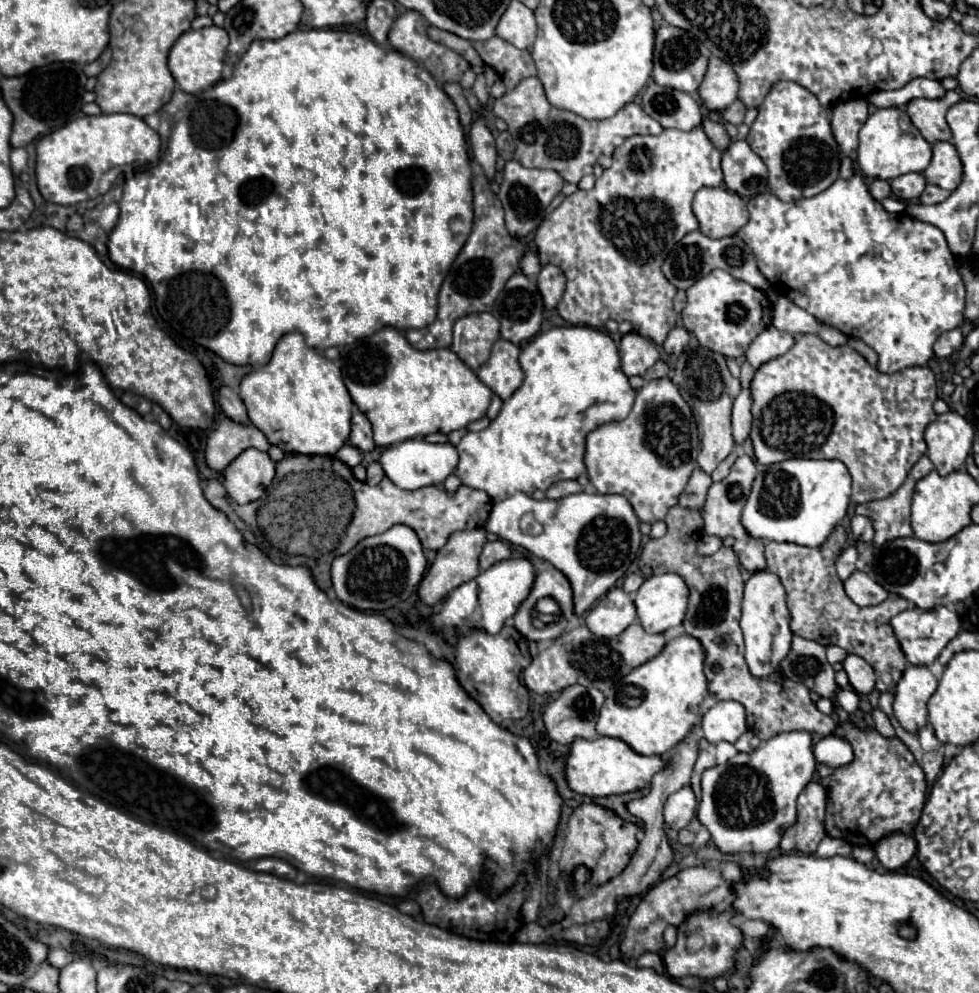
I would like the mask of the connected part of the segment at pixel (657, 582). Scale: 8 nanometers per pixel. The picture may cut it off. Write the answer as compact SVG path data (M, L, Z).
M675 573L653 575L637 591L635 605L637 605L639 623L649 633L665 633L669 627L681 625L681 621L685 617L685 611L687 611L687 601L689 601L689 589L679 575L675 575Z

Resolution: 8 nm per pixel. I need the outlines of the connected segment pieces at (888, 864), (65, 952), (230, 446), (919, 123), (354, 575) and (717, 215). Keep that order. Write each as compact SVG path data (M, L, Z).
M893 833L889 837L883 837L875 845L875 855L887 871L897 871L899 867L903 867L915 855L915 851L917 845L913 843L913 837L903 833Z
M53 949L49 953L49 957L47 957L47 961L53 963L55 967L59 967L59 969L63 969L65 965L69 965L73 959L75 959L75 953L69 951L69 949Z
M223 419L219 427L209 433L205 449L207 465L223 473L227 465L249 447L267 452L271 445L255 425L239 425L231 419Z
M947 91L941 99L913 99L907 103L907 115L931 145L937 141L949 141L951 131L945 113L959 99L961 97L955 91Z
M393 525L385 533L361 539L349 553L333 559L331 581L337 597L361 611L385 611L405 601L423 579L427 559L417 533L407 525Z
M703 187L695 193L693 213L699 229L711 239L735 235L749 219L745 201L725 187Z

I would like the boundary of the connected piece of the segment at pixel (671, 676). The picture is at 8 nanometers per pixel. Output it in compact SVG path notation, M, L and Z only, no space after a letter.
M689 635L671 639L661 655L633 669L605 697L597 733L625 741L639 755L663 755L697 723L701 701L707 697L701 643Z

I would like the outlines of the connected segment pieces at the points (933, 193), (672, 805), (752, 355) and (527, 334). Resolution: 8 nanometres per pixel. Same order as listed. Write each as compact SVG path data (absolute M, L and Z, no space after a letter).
M927 185L925 191L921 193L919 201L921 201L923 205L937 205L937 203L943 203L949 195L951 195L949 191L945 191L945 189L937 187L937 185Z
M689 785L675 791L675 793L671 793L667 797L665 809L663 809L665 823L675 831L687 827L687 823L695 815L695 807L697 807L697 799L695 799L695 793L693 793L693 789Z
M769 325L761 335L757 335L757 339L753 339L745 357L757 369L759 365L787 353L793 343L795 341L789 333L783 333L783 331L775 329L773 325Z
M515 273L505 283L491 313L501 323L501 337L521 345L531 339L543 319L543 299L537 283L523 273Z

